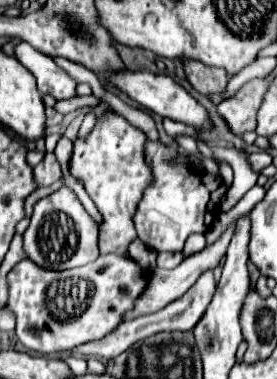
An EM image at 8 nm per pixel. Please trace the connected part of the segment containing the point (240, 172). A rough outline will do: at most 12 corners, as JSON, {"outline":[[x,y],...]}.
{"outline":[[212,148],[234,170],[234,182],[222,202],[222,212],[232,210],[238,200],[256,184],[238,148]]}

